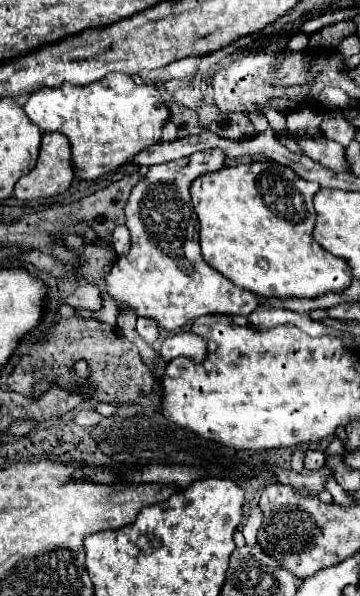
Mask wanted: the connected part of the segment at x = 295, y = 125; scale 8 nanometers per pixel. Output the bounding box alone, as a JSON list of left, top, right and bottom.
[287,106,323,132]

